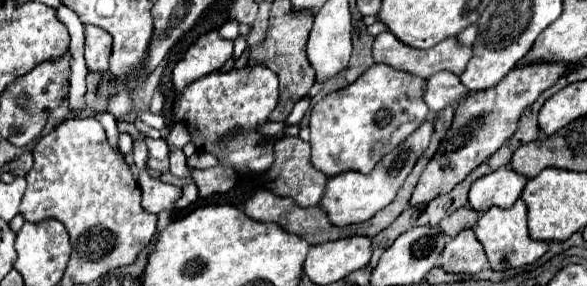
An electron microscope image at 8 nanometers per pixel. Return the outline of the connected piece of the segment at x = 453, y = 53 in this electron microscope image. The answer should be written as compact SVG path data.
M383 31L375 37L375 43L373 43L373 57L377 63L385 63L385 65L391 65L393 69L399 69L399 71L407 71L407 73L413 73L417 77L423 77L427 79L429 75L437 73L437 71L451 71L455 75L461 75L461 71L465 69L465 63L469 61L469 55L471 55L471 47L457 47L457 39L455 37L449 37L441 43L437 43L435 47L431 49L411 49L409 45L401 43L393 33L389 31Z

